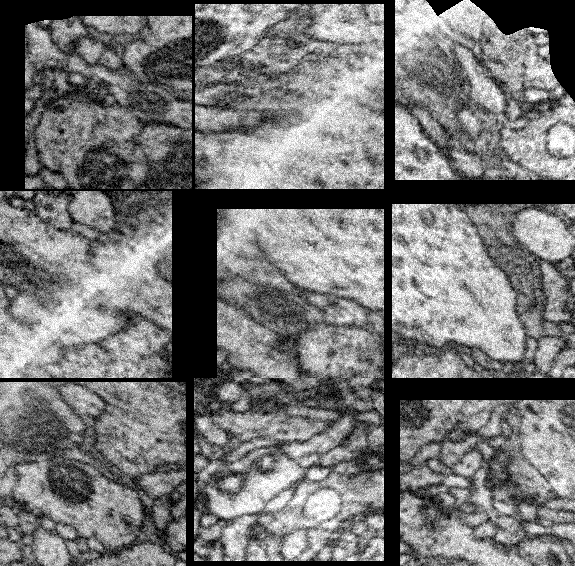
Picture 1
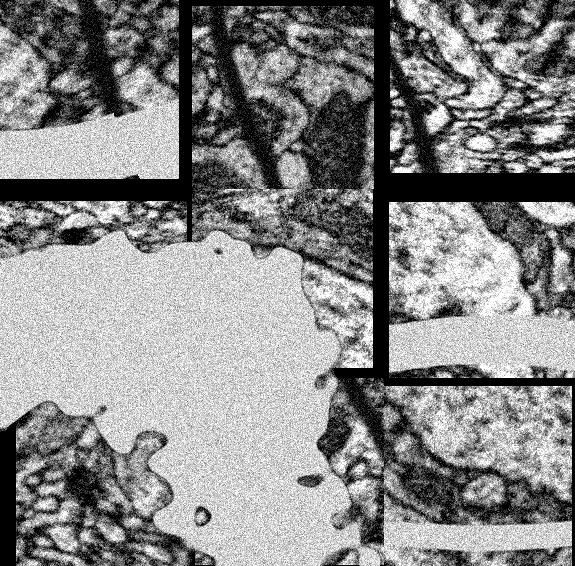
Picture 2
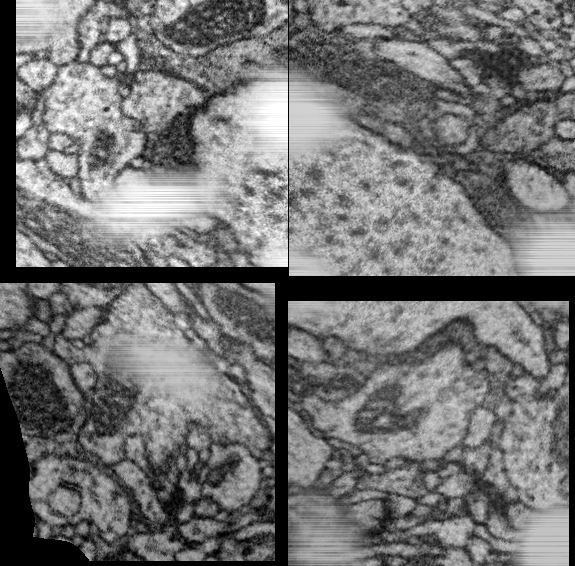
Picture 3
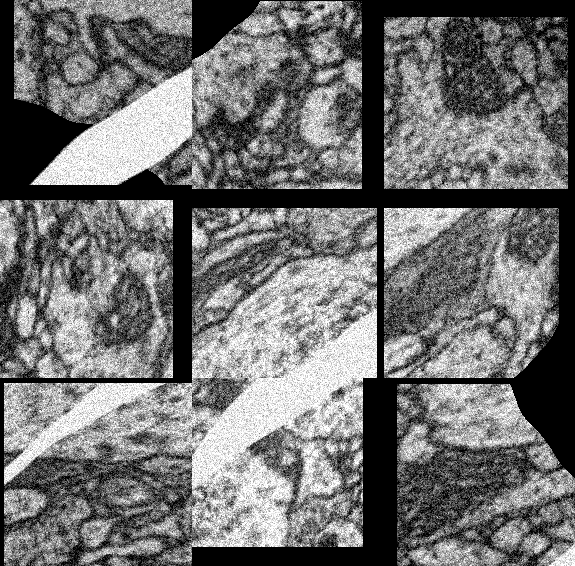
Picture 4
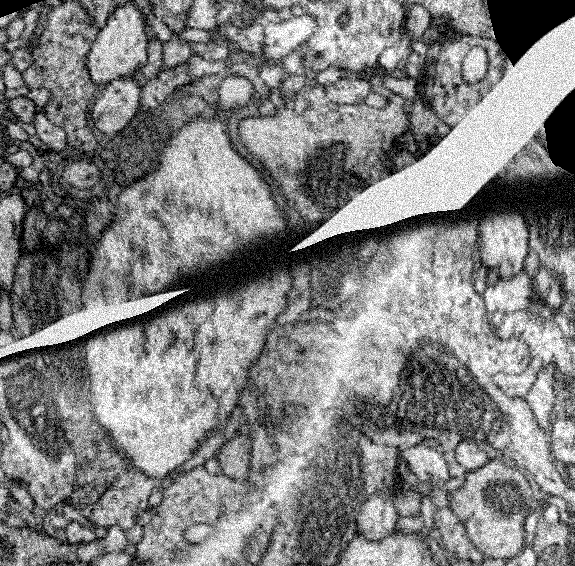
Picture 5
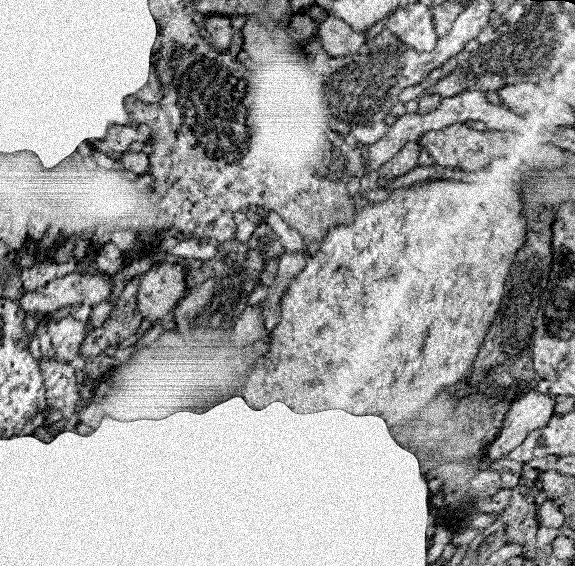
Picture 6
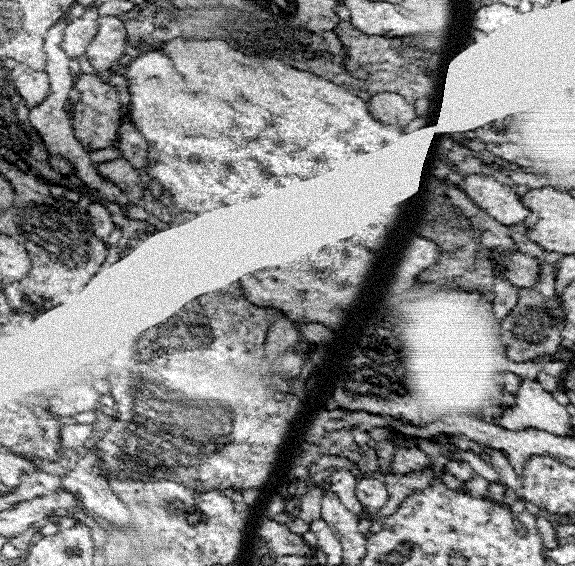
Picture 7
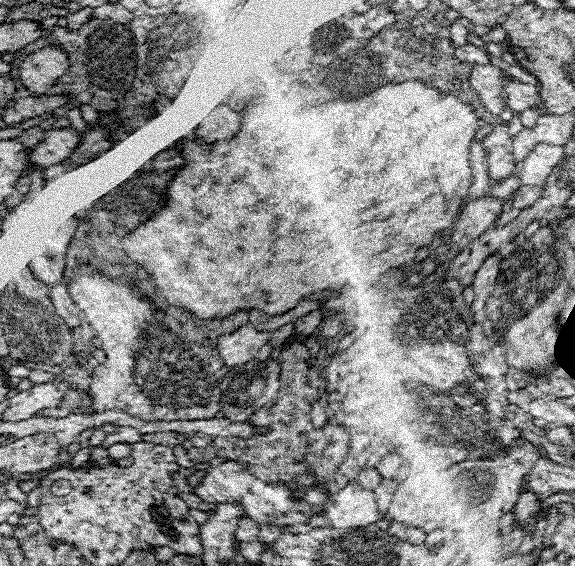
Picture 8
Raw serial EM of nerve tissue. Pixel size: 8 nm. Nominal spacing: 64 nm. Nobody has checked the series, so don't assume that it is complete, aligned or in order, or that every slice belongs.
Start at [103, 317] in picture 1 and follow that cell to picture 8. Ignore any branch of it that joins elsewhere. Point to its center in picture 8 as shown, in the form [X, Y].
[555, 414]

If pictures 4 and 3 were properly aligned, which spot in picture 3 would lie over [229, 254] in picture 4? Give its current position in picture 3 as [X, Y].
[262, 348]

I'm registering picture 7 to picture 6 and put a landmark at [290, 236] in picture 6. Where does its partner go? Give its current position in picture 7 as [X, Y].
[275, 340]

